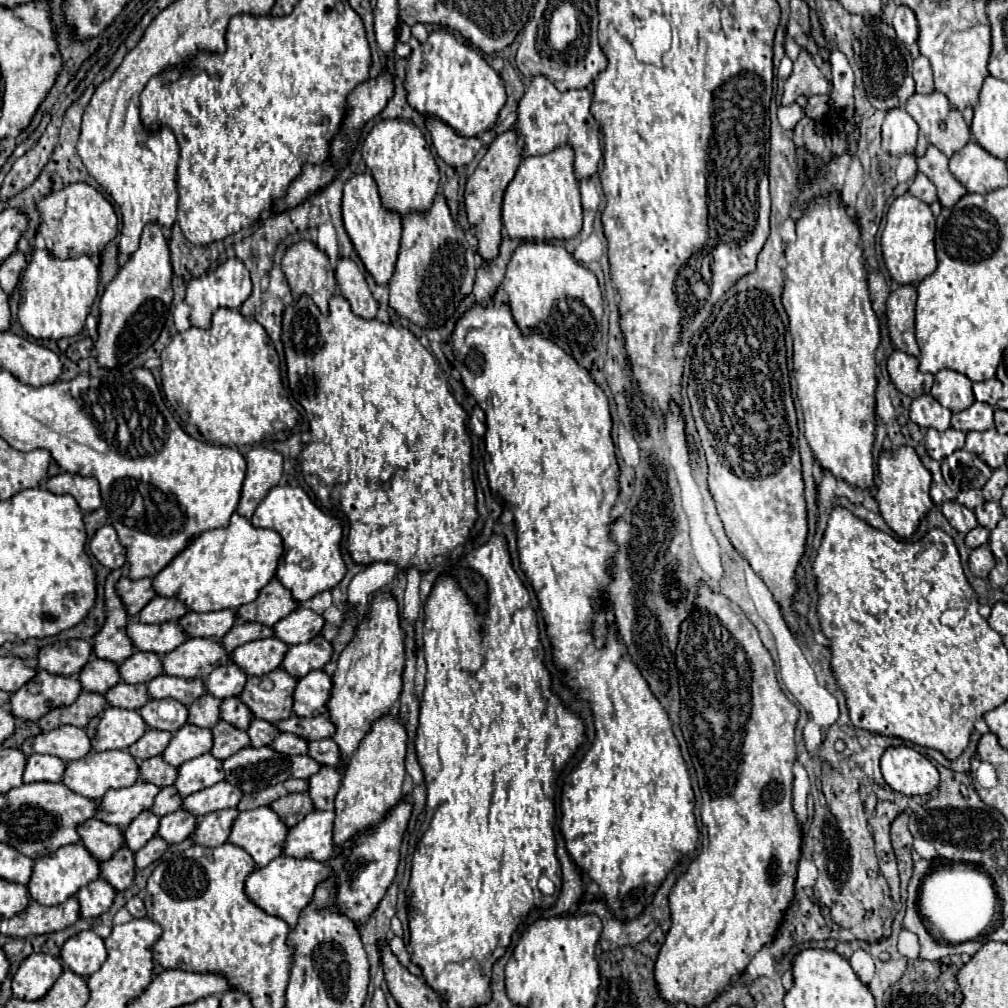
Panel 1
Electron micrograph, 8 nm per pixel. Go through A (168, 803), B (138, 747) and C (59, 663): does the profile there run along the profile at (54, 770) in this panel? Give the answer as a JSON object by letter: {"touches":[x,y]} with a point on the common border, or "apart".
{"A":"apart","B":"apart","C":"apart"}

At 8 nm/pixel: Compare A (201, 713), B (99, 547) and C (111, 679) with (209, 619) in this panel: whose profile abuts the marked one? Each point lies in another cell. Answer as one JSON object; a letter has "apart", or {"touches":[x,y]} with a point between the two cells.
{"A":"apart","B":"apart","C":"apart"}

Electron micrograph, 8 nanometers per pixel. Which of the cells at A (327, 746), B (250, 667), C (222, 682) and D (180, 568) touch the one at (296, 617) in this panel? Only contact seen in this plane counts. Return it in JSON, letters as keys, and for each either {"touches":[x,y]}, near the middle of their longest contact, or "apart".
{"A":"apart","B":{"touches":[282,641]},"C":"apart","D":"apart"}

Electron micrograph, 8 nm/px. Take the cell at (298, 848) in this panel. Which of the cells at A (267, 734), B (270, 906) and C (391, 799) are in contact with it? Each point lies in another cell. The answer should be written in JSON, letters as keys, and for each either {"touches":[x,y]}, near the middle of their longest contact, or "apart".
{"A":"apart","B":{"touches":[305,857]},"C":{"touches":[333,830]}}

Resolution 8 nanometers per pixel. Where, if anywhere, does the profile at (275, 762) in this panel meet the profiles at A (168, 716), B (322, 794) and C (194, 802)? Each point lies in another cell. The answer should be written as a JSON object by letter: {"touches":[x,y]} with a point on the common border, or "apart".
{"A":"apart","B":{"touches":[315,773]},"C":{"touches":[235,786]}}

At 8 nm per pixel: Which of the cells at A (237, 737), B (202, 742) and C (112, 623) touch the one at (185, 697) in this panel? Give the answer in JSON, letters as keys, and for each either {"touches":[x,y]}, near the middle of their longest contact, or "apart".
{"A":"apart","B":"apart","C":"apart"}

